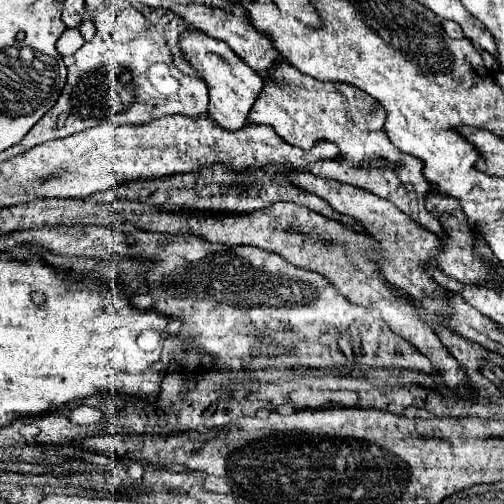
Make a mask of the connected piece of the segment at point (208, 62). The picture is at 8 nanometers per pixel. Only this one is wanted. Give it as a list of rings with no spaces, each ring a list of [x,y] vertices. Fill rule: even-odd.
[[[187,30],[185,36],[181,38],[181,50],[185,54],[185,60],[199,72],[199,76],[207,82],[209,88],[209,114],[217,124],[229,130],[241,130],[249,126],[249,112],[255,104],[255,100],[261,94],[261,88],[265,82],[249,68],[223,40],[209,38],[207,34],[201,32],[191,32]]]

